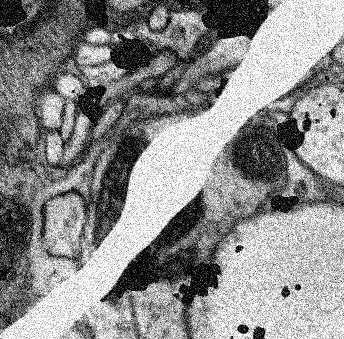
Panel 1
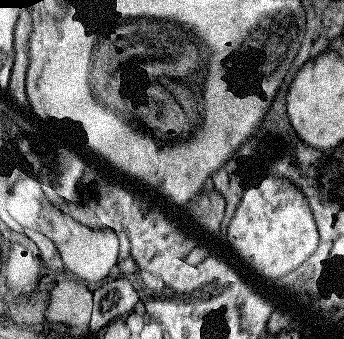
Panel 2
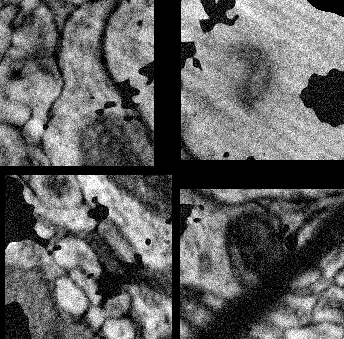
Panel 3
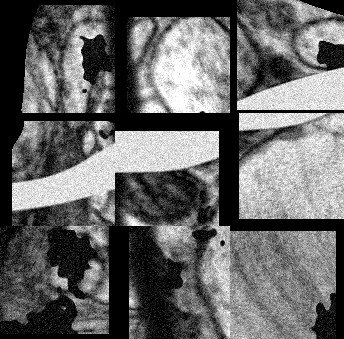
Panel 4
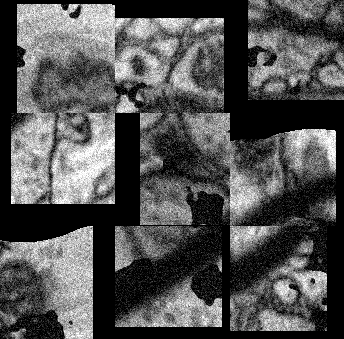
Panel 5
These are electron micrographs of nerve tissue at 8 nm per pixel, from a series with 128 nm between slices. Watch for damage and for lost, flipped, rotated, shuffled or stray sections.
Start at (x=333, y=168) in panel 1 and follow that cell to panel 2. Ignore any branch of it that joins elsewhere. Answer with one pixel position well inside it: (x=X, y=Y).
(x=272, y=229)

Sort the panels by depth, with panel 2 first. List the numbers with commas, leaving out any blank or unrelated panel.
2, 5, 3, 4, 1

